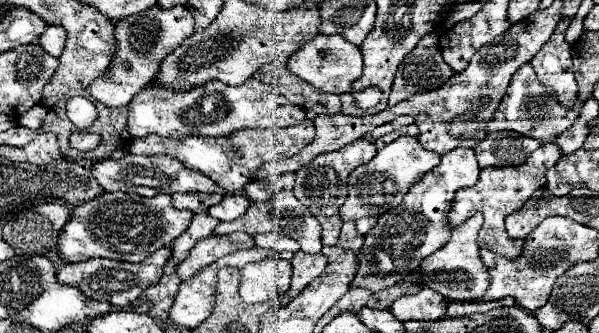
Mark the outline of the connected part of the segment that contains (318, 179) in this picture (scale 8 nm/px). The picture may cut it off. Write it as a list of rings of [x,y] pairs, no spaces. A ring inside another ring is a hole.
[[[355,140],[355,142],[343,146],[337,152],[317,156],[315,160],[311,160],[309,164],[305,164],[303,168],[297,170],[297,180],[295,180],[293,194],[321,222],[321,226],[323,226],[323,246],[335,246],[337,240],[339,240],[339,230],[343,226],[343,220],[339,216],[339,208],[343,206],[343,202],[347,198],[349,174],[359,164],[367,164],[375,154],[377,154],[377,148],[375,148],[373,142],[369,142],[369,140]]]

